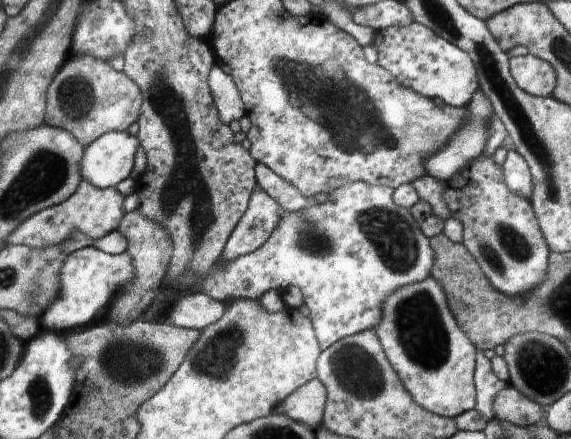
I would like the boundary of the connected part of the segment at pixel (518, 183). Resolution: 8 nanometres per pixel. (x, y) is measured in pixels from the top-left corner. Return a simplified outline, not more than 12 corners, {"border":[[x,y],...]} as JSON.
{"border":[[508,148],[506,186],[530,201],[532,177],[523,156]]}

